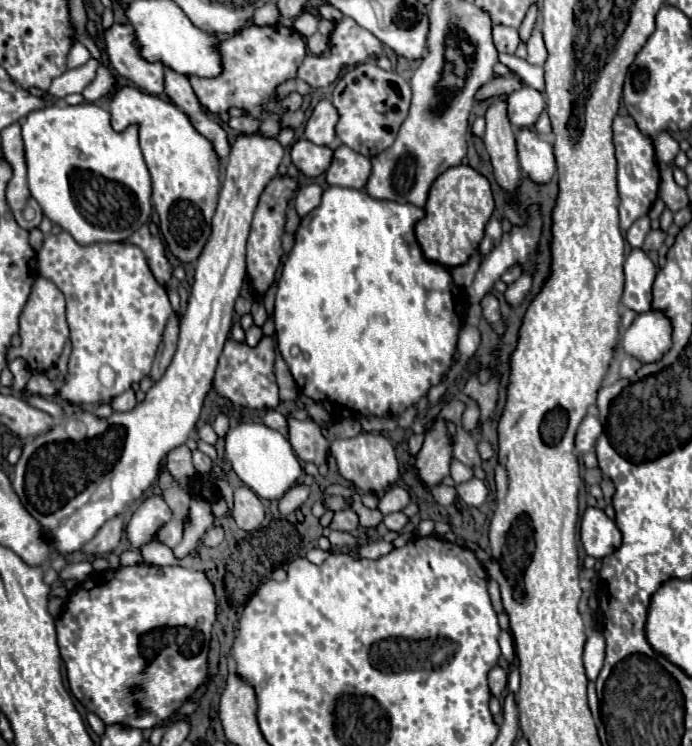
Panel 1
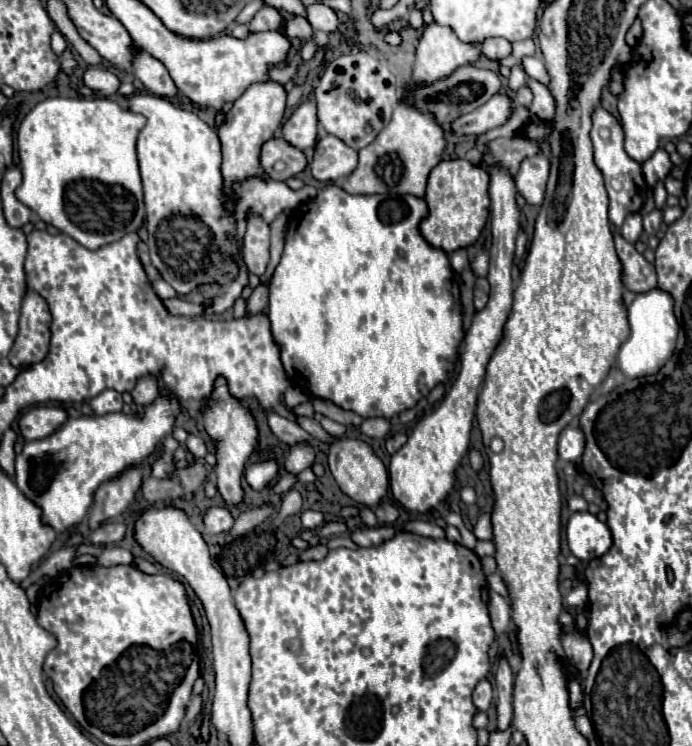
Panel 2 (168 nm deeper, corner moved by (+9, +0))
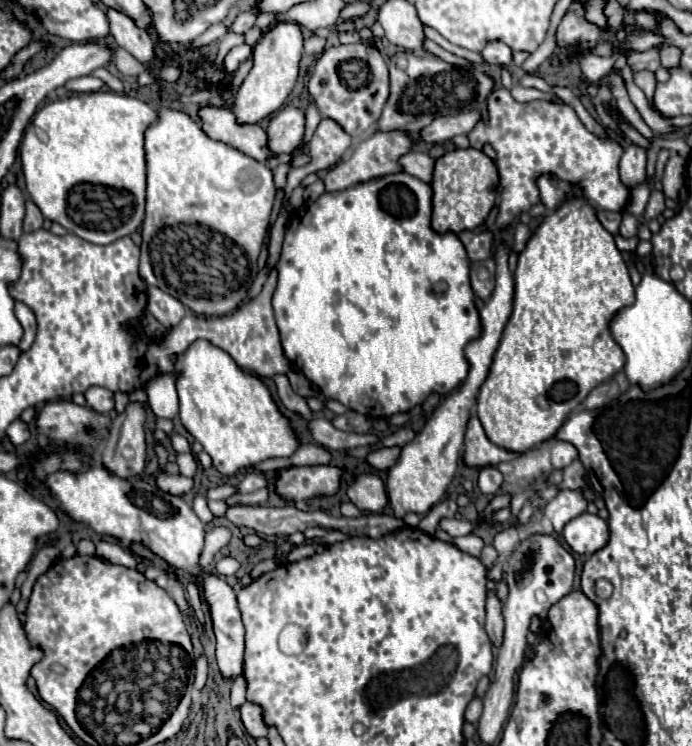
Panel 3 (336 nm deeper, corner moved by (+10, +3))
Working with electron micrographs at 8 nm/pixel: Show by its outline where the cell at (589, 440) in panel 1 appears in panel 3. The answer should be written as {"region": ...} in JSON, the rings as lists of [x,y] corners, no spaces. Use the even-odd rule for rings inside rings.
{"region":[[[557,441],[551,447],[551,463],[555,469],[563,469],[567,467],[573,459],[577,459],[577,449],[571,443],[565,441]]]}

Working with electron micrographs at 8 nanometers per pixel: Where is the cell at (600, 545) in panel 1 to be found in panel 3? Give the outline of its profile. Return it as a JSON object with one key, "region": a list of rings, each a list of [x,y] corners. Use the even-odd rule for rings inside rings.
{"region":[[[581,513],[565,525],[563,537],[575,553],[591,555],[609,541],[609,527],[599,515]]]}

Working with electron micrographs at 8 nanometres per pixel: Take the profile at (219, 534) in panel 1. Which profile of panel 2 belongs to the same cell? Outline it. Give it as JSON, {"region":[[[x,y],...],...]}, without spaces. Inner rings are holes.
{"region":[[[210,508],[200,524],[200,532],[204,536],[216,536],[222,532],[228,532],[232,528],[234,520],[232,514],[228,512],[228,508]]]}

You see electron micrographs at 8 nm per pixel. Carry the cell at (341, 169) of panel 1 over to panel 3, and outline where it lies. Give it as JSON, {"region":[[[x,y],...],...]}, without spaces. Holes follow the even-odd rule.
{"region":[[[321,119],[311,143],[309,171],[321,171],[335,165],[351,147],[351,137],[333,119]]]}

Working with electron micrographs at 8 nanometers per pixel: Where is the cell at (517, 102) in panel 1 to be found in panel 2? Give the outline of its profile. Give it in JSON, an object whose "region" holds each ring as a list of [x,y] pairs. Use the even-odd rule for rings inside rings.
{"region":[[[494,94],[486,104],[478,106],[478,110],[460,116],[452,128],[456,134],[474,134],[480,136],[492,128],[504,126],[512,116],[512,98],[508,94]]]}

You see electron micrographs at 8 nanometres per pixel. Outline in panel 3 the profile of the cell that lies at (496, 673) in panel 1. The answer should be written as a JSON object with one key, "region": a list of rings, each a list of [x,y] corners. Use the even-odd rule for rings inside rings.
{"region":[[[473,697],[473,701],[467,705],[467,711],[465,711],[465,721],[469,721],[469,723],[477,723],[479,721],[479,717],[481,717],[481,711],[483,711],[483,701],[481,699],[477,699],[477,697]]]}

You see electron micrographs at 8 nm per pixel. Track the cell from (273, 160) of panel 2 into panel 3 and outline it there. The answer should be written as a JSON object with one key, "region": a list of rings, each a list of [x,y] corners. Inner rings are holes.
{"region":[[[205,105],[197,111],[197,115],[201,119],[201,129],[211,139],[223,141],[257,161],[267,161],[267,157],[271,155],[267,149],[265,129],[261,129],[259,125],[237,123],[237,117],[231,109]]]}

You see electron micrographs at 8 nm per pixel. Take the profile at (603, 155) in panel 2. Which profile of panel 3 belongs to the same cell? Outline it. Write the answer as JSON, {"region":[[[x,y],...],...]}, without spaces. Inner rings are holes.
{"region":[[[493,89],[487,97],[487,123],[481,119],[473,131],[471,131],[471,147],[481,150],[484,145],[491,145],[497,153],[497,167],[501,177],[501,195],[499,195],[499,213],[495,219],[495,225],[489,229],[493,237],[507,229],[515,217],[521,213],[527,213],[535,203],[539,203],[539,189],[537,179],[541,175],[555,175],[573,187],[579,189],[579,193],[591,203],[605,211],[623,211],[629,199],[629,189],[619,179],[619,159],[621,159],[621,145],[615,139],[599,139],[593,133],[585,129],[585,125],[579,121],[577,113],[569,105],[557,105],[551,101],[531,101],[531,103],[517,103],[507,89]]]}

